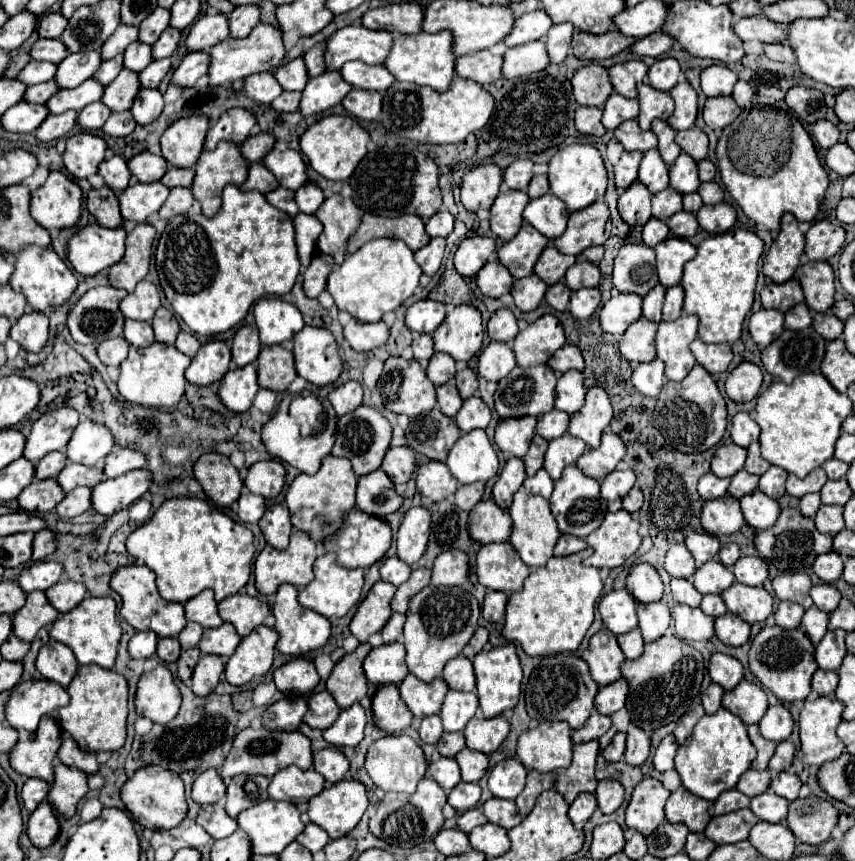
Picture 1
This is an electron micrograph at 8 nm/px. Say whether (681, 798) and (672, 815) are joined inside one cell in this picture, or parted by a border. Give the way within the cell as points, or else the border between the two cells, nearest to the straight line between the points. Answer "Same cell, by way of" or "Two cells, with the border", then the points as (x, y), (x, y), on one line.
Same cell, by way of (676, 805)

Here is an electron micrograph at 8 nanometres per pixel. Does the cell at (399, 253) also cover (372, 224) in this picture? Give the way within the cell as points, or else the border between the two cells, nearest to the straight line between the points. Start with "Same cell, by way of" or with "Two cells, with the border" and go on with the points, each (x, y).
Two cells, with the border (346, 255), (354, 254), (363, 244), (377, 238), (403, 240), (414, 253)

